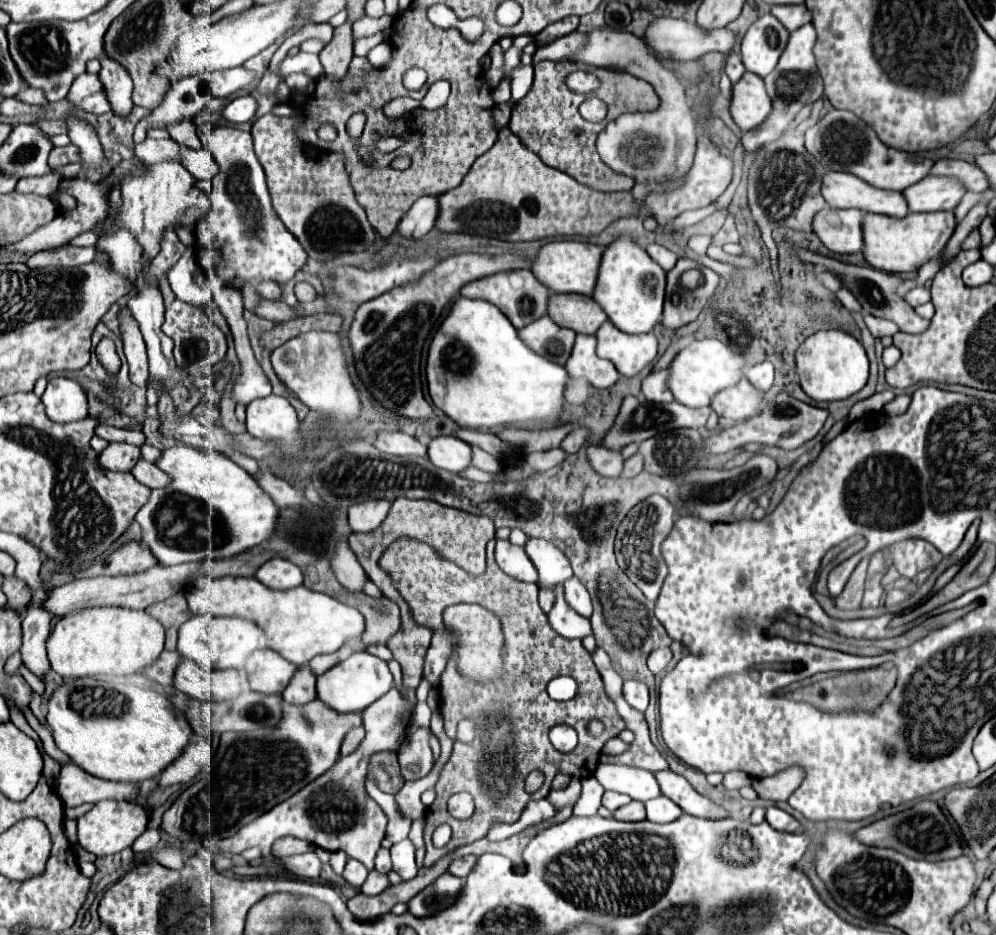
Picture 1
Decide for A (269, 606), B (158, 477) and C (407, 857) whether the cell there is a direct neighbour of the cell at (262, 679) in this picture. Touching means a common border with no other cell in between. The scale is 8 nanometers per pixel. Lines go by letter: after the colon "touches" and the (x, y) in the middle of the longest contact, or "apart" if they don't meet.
A: touches (279, 653)
B: apart
C: apart

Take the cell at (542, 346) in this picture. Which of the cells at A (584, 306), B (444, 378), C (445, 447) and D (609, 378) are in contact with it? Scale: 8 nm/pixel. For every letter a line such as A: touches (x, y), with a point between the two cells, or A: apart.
A: touches (562, 326)
B: touches (538, 352)
C: apart
D: touches (571, 350)

